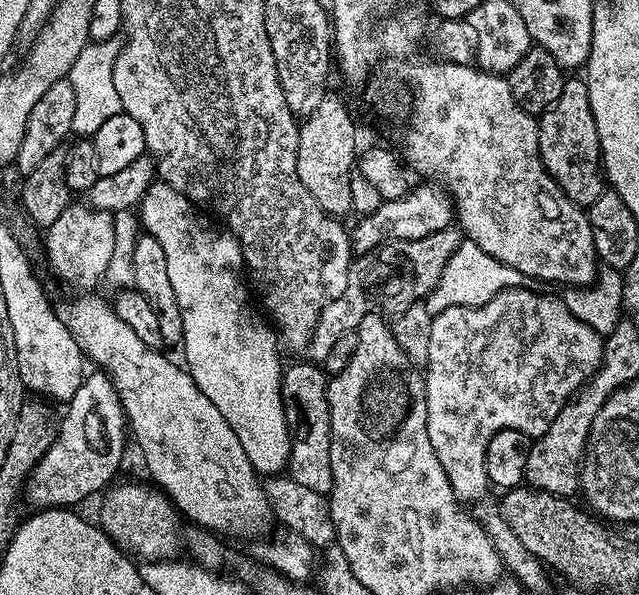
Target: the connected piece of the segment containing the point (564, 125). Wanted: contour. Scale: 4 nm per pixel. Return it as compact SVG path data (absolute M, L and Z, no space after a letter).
M564 80L561 95L553 107L549 107L538 118L539 157L551 178L559 184L561 191L580 207L592 205L605 188L603 176L603 152L597 139L597 123L589 107L589 91L586 80Z

